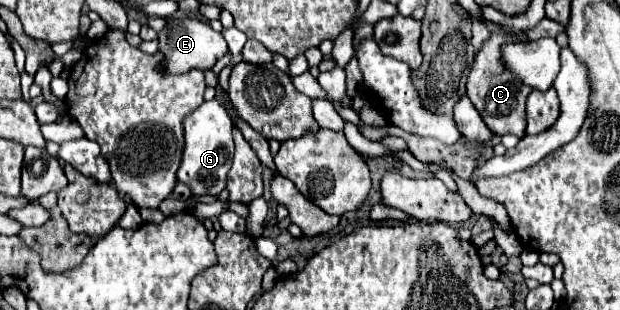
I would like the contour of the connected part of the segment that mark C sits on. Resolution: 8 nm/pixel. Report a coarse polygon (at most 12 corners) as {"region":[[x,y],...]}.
{"region":[[562,23],[500,33],[478,51],[466,95],[492,133],[526,135],[526,97],[502,47],[556,37]]}

